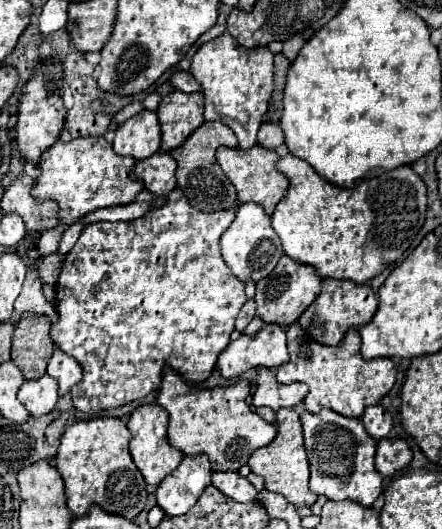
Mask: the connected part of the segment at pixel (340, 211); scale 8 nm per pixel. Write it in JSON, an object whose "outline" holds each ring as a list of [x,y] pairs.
{"outline":[[[294,154],[280,156],[278,170],[290,180],[288,194],[276,204],[272,214],[272,228],[280,236],[284,254],[290,258],[314,266],[320,278],[338,278],[364,284],[380,274],[390,262],[400,260],[426,218],[426,186],[412,166],[398,166],[386,170],[376,178],[362,180],[356,188],[340,188],[316,174],[316,170]]]}

